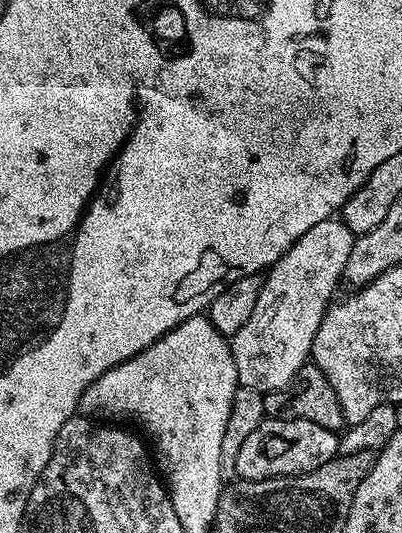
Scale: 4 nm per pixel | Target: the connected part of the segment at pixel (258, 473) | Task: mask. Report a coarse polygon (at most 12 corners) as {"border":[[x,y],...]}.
{"border":[[265,417],[243,442],[236,478],[261,482],[322,468],[337,431]]}

